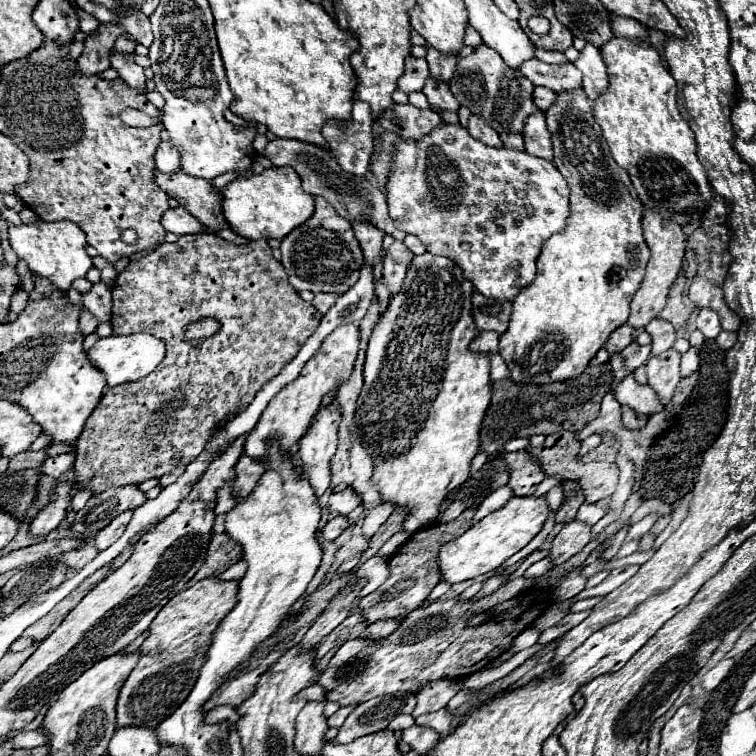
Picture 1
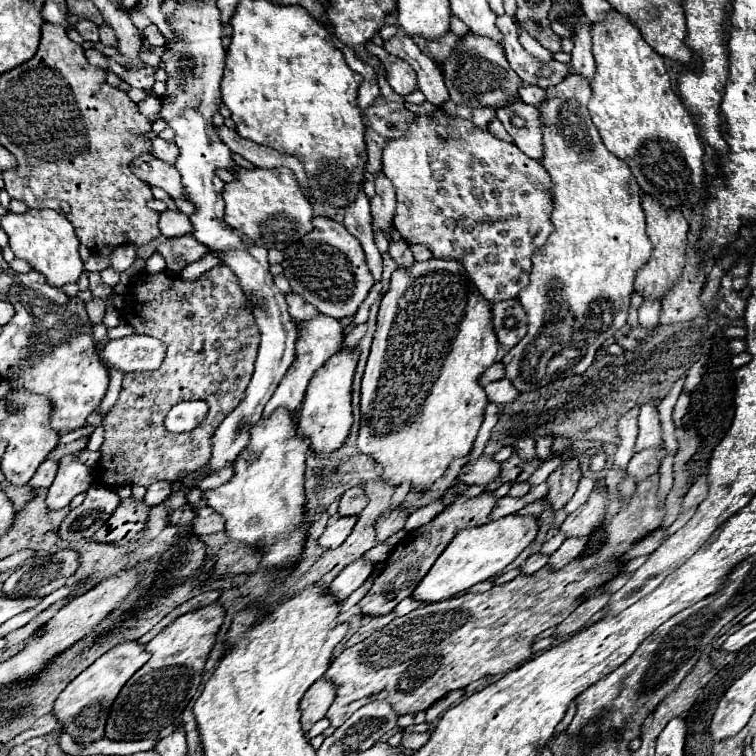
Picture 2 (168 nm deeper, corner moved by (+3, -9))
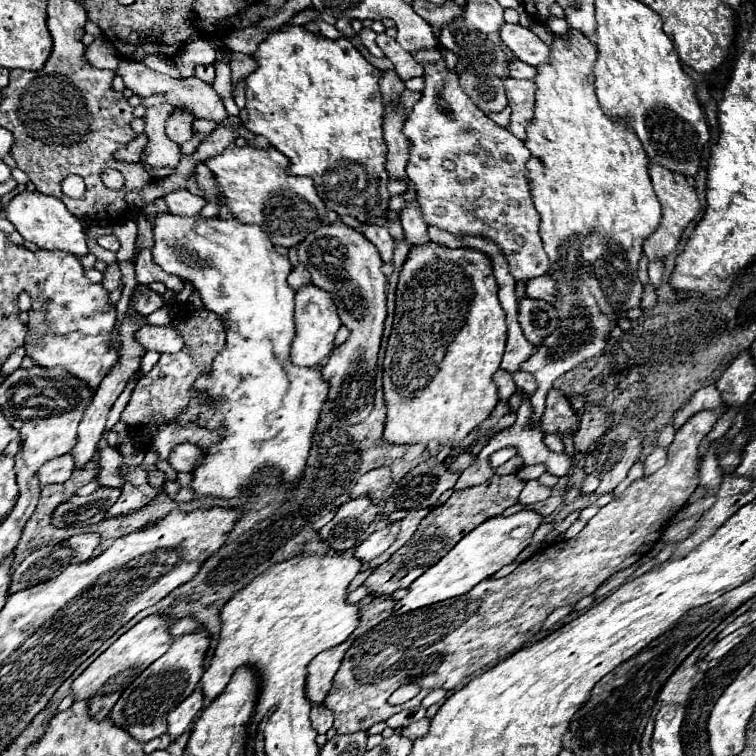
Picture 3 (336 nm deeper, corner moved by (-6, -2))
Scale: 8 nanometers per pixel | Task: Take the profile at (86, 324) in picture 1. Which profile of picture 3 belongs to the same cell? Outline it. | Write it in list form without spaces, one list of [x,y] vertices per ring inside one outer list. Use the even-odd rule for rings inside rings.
[[[117,263],[107,265],[107,269],[103,271],[101,285],[105,287],[105,291],[115,291],[121,285],[121,273],[119,273],[119,265]]]

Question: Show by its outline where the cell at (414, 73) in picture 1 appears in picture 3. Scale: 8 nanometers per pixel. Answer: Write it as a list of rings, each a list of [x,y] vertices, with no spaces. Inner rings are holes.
[[[381,33],[377,35],[377,45],[383,49],[385,57],[389,57],[389,61],[395,65],[395,71],[403,81],[411,77],[423,77],[425,73],[423,67],[407,51],[403,51],[393,37],[387,37],[385,33]]]

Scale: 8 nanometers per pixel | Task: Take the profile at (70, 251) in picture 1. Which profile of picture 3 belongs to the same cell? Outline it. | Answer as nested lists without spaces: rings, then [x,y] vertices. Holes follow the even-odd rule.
[[[23,191],[15,195],[9,205],[7,205],[7,219],[15,225],[15,229],[25,237],[25,241],[35,243],[39,249],[45,251],[67,251],[75,257],[85,257],[89,253],[87,249],[87,239],[85,239],[85,229],[81,221],[67,211],[65,203],[55,197],[41,195],[37,191]]]

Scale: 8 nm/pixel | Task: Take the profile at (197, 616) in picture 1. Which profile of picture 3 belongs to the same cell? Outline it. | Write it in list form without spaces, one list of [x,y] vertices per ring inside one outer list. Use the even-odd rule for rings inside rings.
[[[203,629],[175,637],[169,651],[151,663],[121,695],[115,703],[115,709],[109,713],[111,723],[125,729],[133,739],[147,743],[155,737],[161,737],[167,731],[167,715],[197,689],[199,679],[203,677],[203,661],[209,649],[209,639]]]

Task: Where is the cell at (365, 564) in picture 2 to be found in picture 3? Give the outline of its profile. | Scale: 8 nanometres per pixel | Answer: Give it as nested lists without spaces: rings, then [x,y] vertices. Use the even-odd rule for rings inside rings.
[[[393,523],[393,525],[387,525],[385,529],[375,531],[355,549],[355,559],[359,559],[363,565],[377,559],[393,545],[393,541],[397,539],[397,533],[399,533],[399,523]]]

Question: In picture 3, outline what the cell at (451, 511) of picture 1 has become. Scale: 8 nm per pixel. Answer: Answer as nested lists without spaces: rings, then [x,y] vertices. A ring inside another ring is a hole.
[[[532,465],[532,466],[525,466],[517,474],[517,477],[521,480],[531,480],[537,479],[540,477],[544,472],[546,472],[546,468],[544,465]]]

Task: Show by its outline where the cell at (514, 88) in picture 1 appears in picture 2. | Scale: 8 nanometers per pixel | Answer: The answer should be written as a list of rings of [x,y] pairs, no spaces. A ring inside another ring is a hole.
[[[468,32],[464,38],[456,42],[456,48],[442,64],[442,70],[444,70],[450,98],[456,104],[466,102],[470,106],[494,106],[496,108],[502,102],[514,100],[518,84],[520,84],[518,74],[514,74],[514,70],[508,66],[502,46],[496,40],[482,38],[472,32]]]

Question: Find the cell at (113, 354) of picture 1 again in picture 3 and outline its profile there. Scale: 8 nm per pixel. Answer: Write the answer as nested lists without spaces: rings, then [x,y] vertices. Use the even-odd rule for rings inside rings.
[[[143,325],[137,333],[135,339],[143,343],[145,351],[157,351],[157,353],[177,353],[183,347],[181,335],[175,333],[171,325],[167,327],[155,327],[155,325]]]

